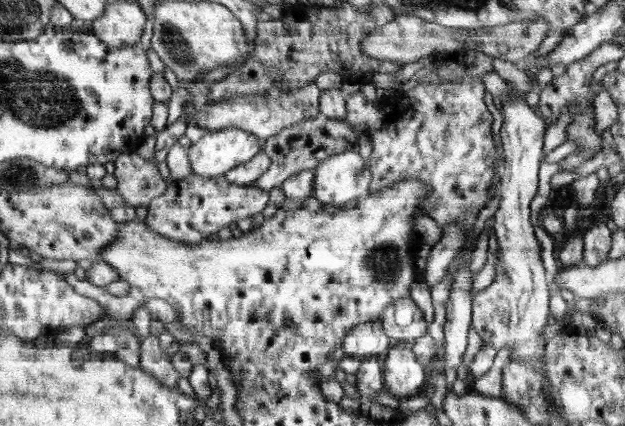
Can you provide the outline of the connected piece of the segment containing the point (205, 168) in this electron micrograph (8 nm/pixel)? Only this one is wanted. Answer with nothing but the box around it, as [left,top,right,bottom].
[189,130,261,178]

